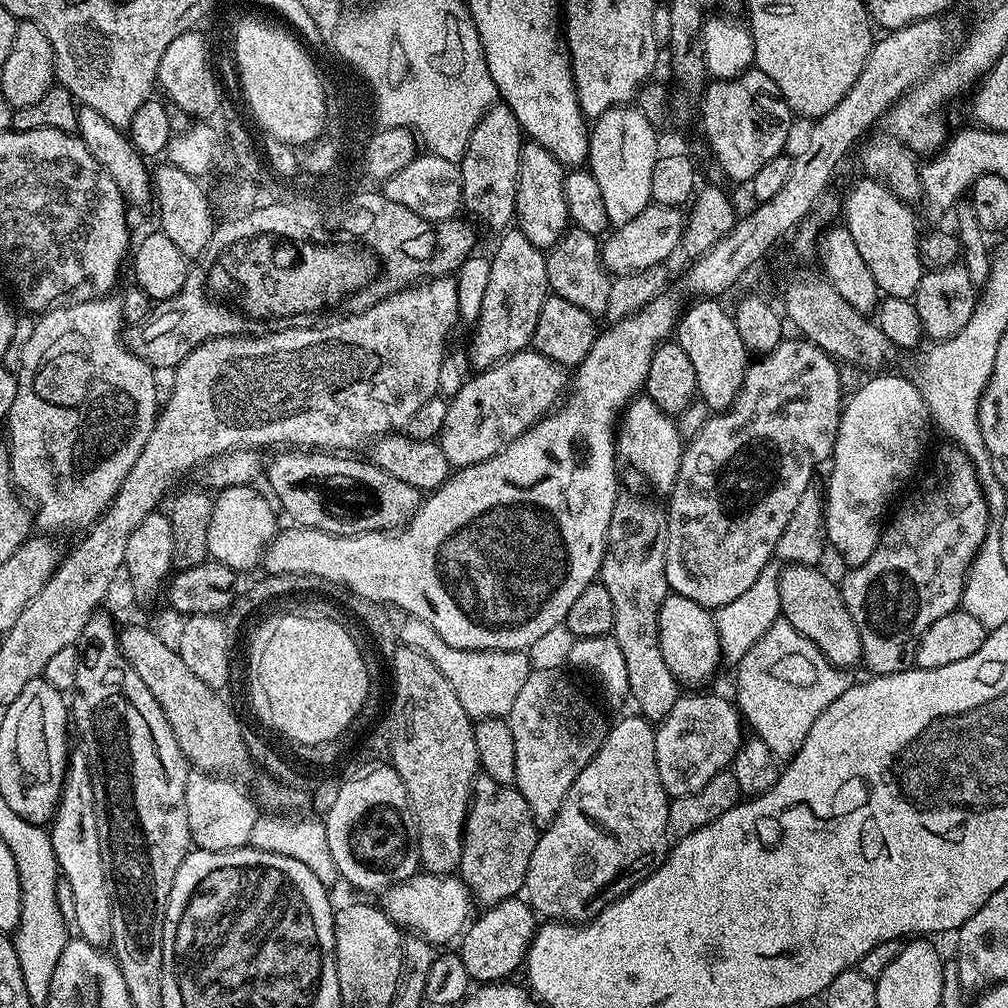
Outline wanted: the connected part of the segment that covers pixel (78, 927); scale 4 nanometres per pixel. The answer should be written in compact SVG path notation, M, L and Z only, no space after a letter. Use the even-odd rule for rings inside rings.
M83 751L71 753L68 771L64 773L60 802L56 805L56 815L50 821L50 835L60 875L64 882L70 884L71 896L74 897L75 913L71 927L75 935L90 942L90 946L107 949L114 934L114 910L102 866L102 850L98 846L94 792Z

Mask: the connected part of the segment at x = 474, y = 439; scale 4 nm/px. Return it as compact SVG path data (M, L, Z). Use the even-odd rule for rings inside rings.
M535 350L514 354L493 368L477 371L475 375L457 390L456 397L448 400L446 422L438 437L442 454L446 454L453 469L486 462L528 428L533 428L557 407L570 380L565 369Z

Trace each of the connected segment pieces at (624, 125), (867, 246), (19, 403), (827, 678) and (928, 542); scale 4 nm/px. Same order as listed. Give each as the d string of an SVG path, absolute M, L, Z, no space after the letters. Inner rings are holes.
M636 106L611 108L606 110L606 114L595 117L588 137L586 167L594 174L594 179L598 181L598 186L602 190L609 225L619 226L638 218L638 214L642 214L642 210L646 210L652 203L650 177L654 175L654 162L658 155L656 132L657 125L646 122L646 114L642 114Z
M879 178L860 180L844 196L843 227L847 228L862 262L874 274L874 282L884 296L912 300L918 290L918 282L925 274L917 252L916 220L905 201L897 198L887 184Z
M104 294L99 298L92 299L96 300L76 300L73 304L64 302L59 306L49 308L37 319L40 321L33 326L28 341L20 348L22 368L16 372L18 395L14 398L14 406L10 406L10 414L6 421L6 427L8 427L6 443L12 467L12 483L17 489L21 488L28 495L29 502L36 507L34 524L44 534L60 532L63 528L84 530L95 524L100 515L108 509L112 499L116 497L116 491L122 486L126 474L130 474L130 466L134 466L134 462L138 462L138 454L142 454L142 446L146 446L146 438L150 438L150 430L154 430L156 425L158 400L156 404L156 380L152 377L155 376L154 369L142 358L134 355L124 342L122 333L125 331L126 325L119 299L112 294Z
M783 618L776 620L750 650L746 650L746 658L742 658L740 663L735 665L736 672L736 696L734 703L740 710L740 715L746 721L747 727L754 731L755 739L766 742L770 746L772 753L776 755L777 761L787 762L806 742L806 734L810 734L810 726L814 726L818 714L830 706L830 702L835 702L843 692L850 687L849 673L843 668L836 668L829 660L824 657L822 650L810 642L790 622Z
M947 447L936 456L932 488L942 499L948 500L948 504L904 504L896 513L893 511L892 521L890 516L883 525L874 554L870 554L866 562L849 567L844 580L839 581L842 602L846 602L846 610L850 610L850 618L854 618L854 626L858 628L863 667L868 667L869 673L877 676L905 672L916 655L918 637L931 624L938 622L938 618L961 607L960 598L964 593L968 567L990 534L990 509L984 487L976 476L976 467L961 448Z

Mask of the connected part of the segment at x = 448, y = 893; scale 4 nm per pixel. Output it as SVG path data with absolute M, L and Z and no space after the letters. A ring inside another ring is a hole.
M421 874L405 878L400 884L392 884L379 897L379 907L396 923L397 928L421 936L434 946L448 946L459 937L473 919L474 897L459 875ZM444 944L444 945L440 945Z

